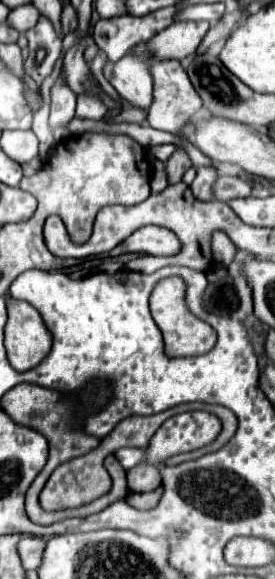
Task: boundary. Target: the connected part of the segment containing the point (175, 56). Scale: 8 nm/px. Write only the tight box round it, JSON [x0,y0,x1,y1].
[147,20,209,62]

